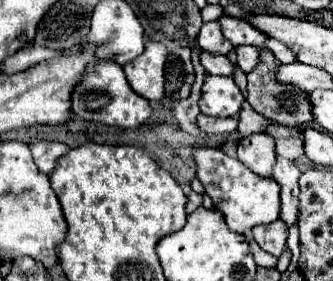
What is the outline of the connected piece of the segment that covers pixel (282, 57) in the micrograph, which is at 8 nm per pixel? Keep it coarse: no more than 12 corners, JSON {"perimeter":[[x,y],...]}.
{"perimeter":[[267,41],[263,47],[281,63],[295,63],[295,53],[281,41]]}

